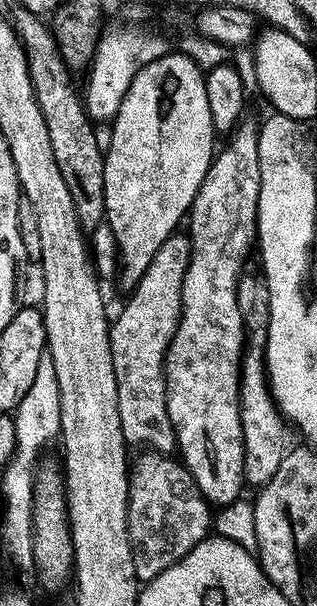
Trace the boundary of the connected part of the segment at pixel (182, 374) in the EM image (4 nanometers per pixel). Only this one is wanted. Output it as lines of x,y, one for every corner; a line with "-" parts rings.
250,117
244,118
234,131
226,136
227,144
218,148
217,154
211,160
209,169
205,173
205,181
201,181
197,197
193,201
189,212
189,238
191,240
191,256
189,265
185,269
185,281
181,285
181,313
179,314
179,324
171,338
171,344
167,350
167,356
163,362
163,372
165,373
165,393
167,394
167,408
169,409
169,421
175,430
175,446
178,458
184,467
193,477
195,484
201,489
201,493
207,499
208,504
222,509
227,504
234,502
244,494
245,480
243,478
243,466
245,465
245,449
243,448
243,430
241,429
241,413
239,412
239,384
241,382
241,364
245,354
245,328
243,325
243,314
239,308
239,276
244,274
245,267
243,262
247,259
247,254
252,254
253,248
257,243
257,205
259,204
259,194
261,193
261,161
257,153
259,144
259,123
251,120

